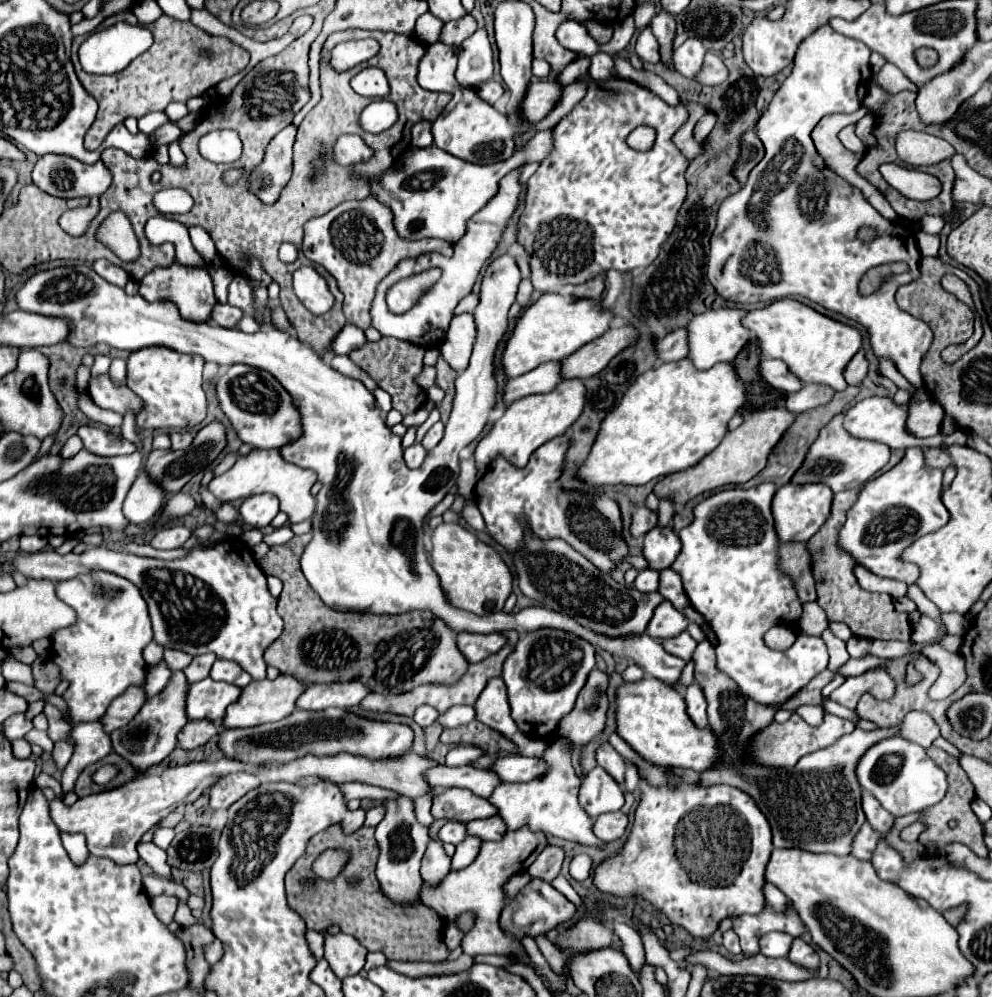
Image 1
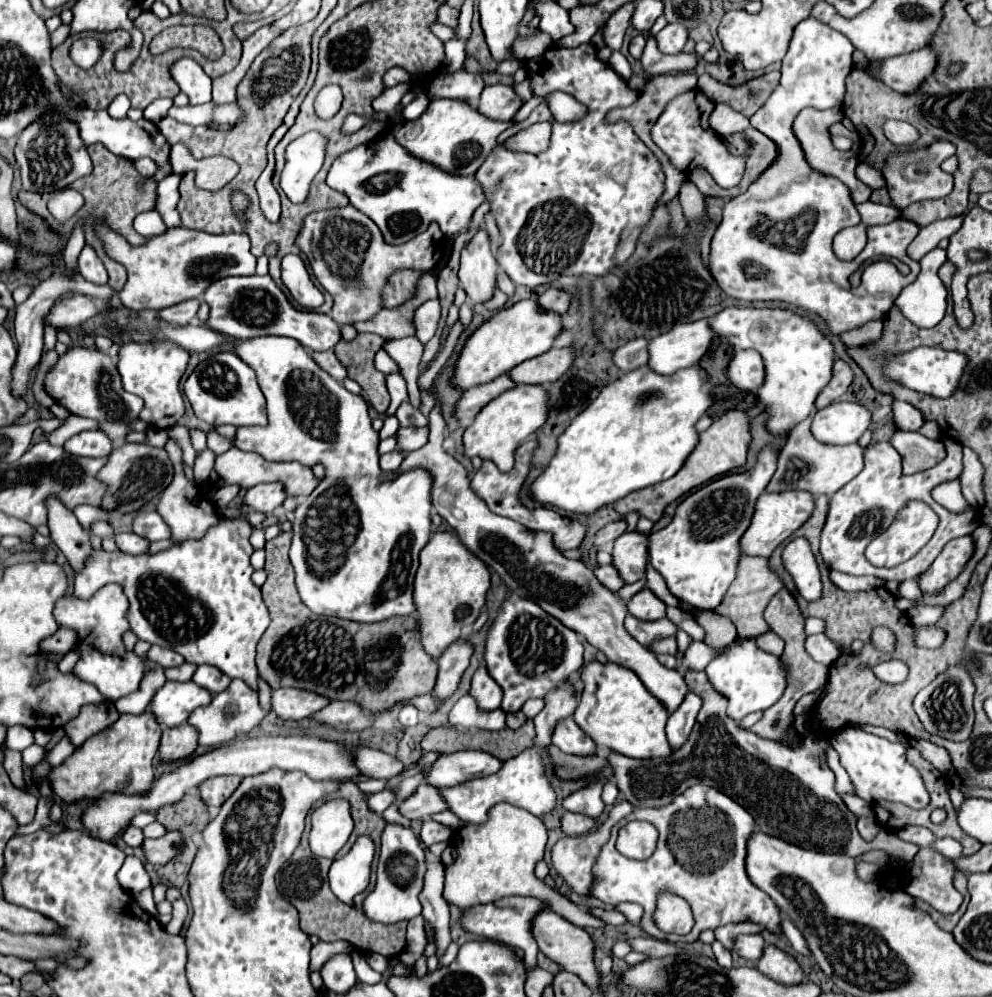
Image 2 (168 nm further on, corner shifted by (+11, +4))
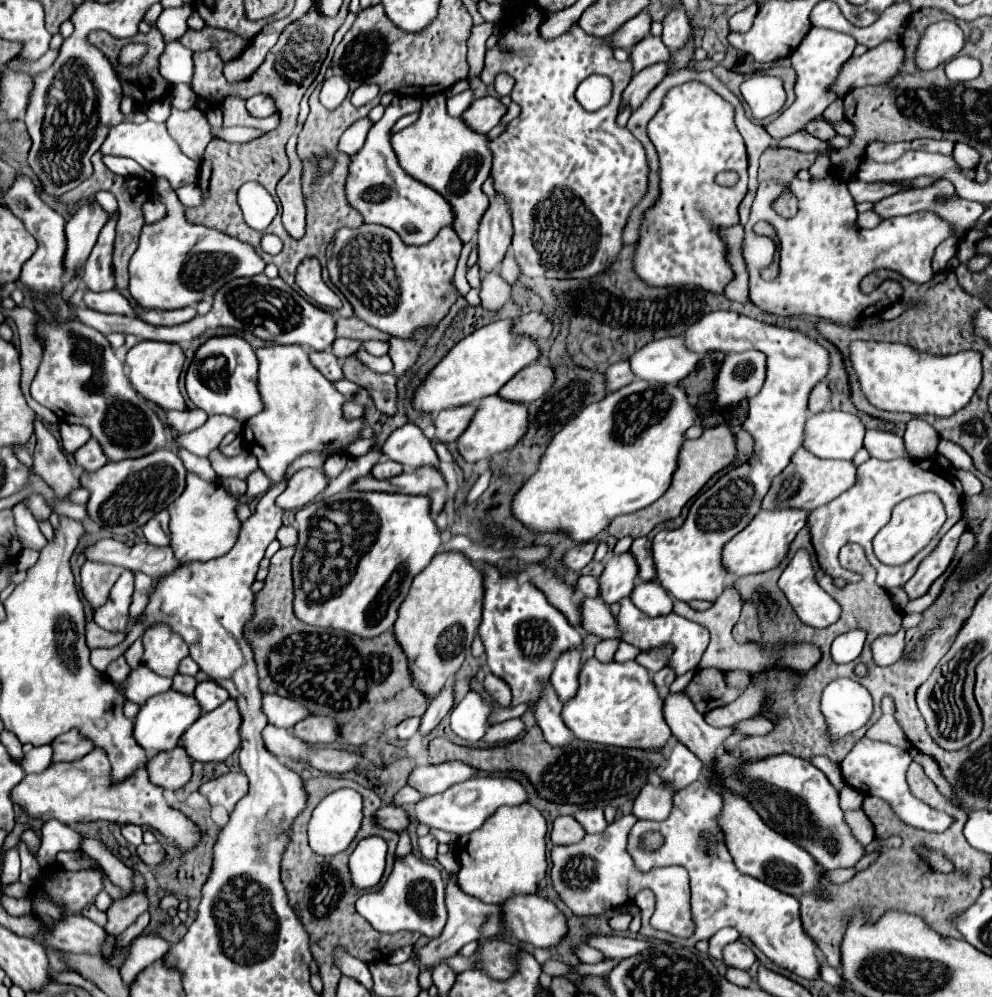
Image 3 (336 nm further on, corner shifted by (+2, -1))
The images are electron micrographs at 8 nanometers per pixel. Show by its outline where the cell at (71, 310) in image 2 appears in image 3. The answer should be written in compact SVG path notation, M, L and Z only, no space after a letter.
M117 290L85 292L83 306L89 310L95 310L95 312L103 312L103 314L127 314L127 316L133 314L131 304Z

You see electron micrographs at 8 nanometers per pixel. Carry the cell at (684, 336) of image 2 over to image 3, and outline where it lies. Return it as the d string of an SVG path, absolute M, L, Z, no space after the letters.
M683 338L653 340L629 358L637 378L661 384L679 384L697 368L699 360L699 354L691 352Z

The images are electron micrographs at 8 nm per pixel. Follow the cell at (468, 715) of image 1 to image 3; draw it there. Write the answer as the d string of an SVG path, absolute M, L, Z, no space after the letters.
M469 692L455 708L451 710L451 730L465 740L477 742L489 730L491 706L485 704L483 696L477 692Z

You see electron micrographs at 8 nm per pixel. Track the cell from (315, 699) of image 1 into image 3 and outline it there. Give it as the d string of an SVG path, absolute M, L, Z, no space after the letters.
M265 694L263 708L265 708L265 714L271 724L275 724L279 728L289 728L289 730L297 722L301 722L309 716L309 710L303 704L277 696L277 694Z

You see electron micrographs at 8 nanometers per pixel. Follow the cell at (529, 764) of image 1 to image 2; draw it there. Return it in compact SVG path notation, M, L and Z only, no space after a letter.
M458 751L440 755L426 771L424 781L432 787L444 789L454 787L458 783L464 783L474 777L492 775L500 769L500 761L484 751Z

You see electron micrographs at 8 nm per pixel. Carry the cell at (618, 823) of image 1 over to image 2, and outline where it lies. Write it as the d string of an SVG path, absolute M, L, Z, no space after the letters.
M564 813L560 819L560 827L566 835L584 835L588 831L592 831L596 827L596 821L586 817L586 815L578 815L578 813Z

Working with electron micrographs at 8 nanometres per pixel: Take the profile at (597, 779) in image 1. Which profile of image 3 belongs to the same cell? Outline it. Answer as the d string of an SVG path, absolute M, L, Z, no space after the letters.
M593 808L593 810L579 810L573 814L577 818L577 822L585 828L587 834L597 834L601 830L607 828L607 820L603 816L601 808Z

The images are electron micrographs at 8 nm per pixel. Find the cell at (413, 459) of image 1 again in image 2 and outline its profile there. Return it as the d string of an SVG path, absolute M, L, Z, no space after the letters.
M398 449L396 451L390 451L386 455L380 455L380 469L382 471L394 471L394 469L400 467L402 459L404 459L404 453L398 451Z

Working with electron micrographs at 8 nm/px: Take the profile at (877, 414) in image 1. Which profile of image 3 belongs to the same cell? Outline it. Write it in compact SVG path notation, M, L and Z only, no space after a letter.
M825 410L809 418L803 446L819 458L851 460L865 438L865 424L857 414Z

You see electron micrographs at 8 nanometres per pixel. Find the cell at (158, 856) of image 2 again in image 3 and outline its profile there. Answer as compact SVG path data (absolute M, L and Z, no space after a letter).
M141 844L139 848L137 848L137 854L143 858L143 862L145 864L149 864L149 866L159 866L163 860L165 860L165 850L163 850L163 846L161 844L151 844L151 846L147 846L147 844Z

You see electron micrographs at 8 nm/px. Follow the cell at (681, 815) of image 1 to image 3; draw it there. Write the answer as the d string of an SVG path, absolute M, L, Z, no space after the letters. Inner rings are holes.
M697 780L675 794L673 810L667 820L635 822L627 840L627 852L631 854L635 868L639 872L649 872L653 866L673 866L673 864L683 866L689 872L691 880L691 912L697 924L697 930L691 938L677 938L667 932L653 930L649 926L649 918L655 910L655 900L653 892L649 888L643 888L639 894L635 894L635 904L639 906L643 916L643 926L639 932L645 938L657 938L671 944L681 944L685 948L693 948L699 940L709 940L713 932L731 926L737 932L741 932L743 938L751 938L753 944L779 966L809 980L817 978L821 960L815 942L805 934L801 926L799 900L793 900L793 896L785 896L775 888L769 888L769 884L761 884L761 880L753 880L751 876L745 876L737 870L733 856L727 850L725 838L721 834L723 832L719 824L721 814L723 814L721 796ZM647 830L655 830L665 838L661 850L657 850L655 854L649 854L639 846L639 836Z

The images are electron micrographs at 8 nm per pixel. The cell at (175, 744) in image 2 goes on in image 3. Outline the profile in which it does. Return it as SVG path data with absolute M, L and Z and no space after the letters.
M175 746L167 752L157 752L147 762L149 780L153 784L161 784L167 790L177 790L191 780L193 774L193 760L189 758L187 750Z

